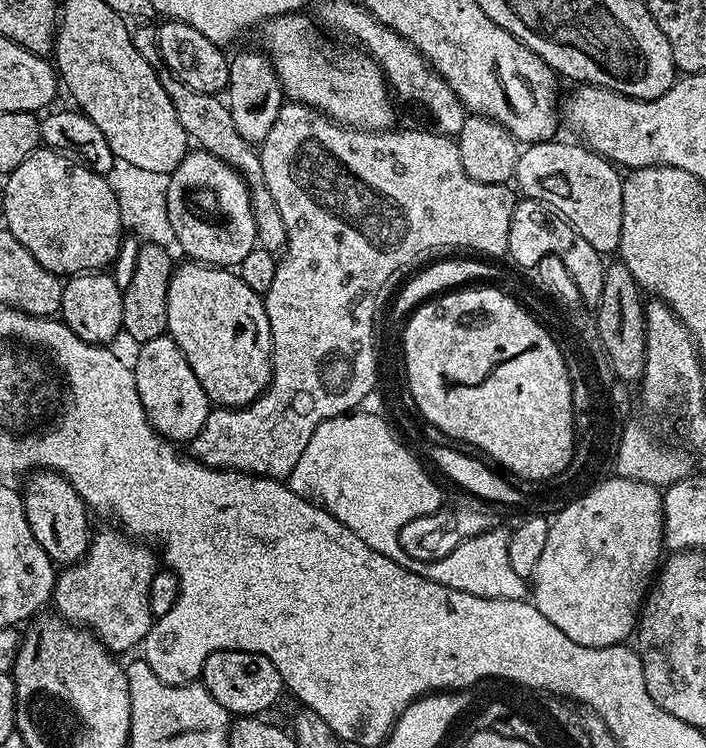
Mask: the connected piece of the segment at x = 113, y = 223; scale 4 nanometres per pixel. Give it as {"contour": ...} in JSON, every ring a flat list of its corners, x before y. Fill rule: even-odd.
{"contour":[[41,146,22,166,7,173,5,180,3,227,43,268,71,278,114,264,125,226,107,175,90,170,55,148]]}

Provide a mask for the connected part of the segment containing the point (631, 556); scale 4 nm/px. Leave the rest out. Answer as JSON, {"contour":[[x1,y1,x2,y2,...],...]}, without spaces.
{"contour":[[604,478,560,509,556,520,554,516,548,525,546,546,542,549,542,558,538,558,538,570,530,578,531,603,575,644,587,648,623,644,637,627,640,609,662,560,660,548,665,547,665,542,661,489,637,480]]}

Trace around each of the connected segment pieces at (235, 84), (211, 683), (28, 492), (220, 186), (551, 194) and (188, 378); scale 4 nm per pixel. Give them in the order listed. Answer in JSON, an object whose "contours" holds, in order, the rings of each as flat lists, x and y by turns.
{"contours":[[[263,51,240,52,229,59,226,103,242,138,259,145,266,134,270,134,270,126,274,126,274,118,278,118,278,110,285,102,284,88,280,85,278,74]],[[218,650,210,654,204,663,202,683,206,691,233,717,259,717,267,708,276,704,280,695,285,695,284,679,278,674,278,666,257,652,242,650]],[[37,470,31,473,27,480,28,485,22,488,26,522,30,522,30,530,34,538,38,538,38,546,46,550,53,565,71,566,81,563,88,553,90,543,88,505,80,497,78,490,74,490,72,483,54,471]],[[203,150,189,151,170,174,166,209,174,234,180,243,180,252,189,261,231,269,239,266,242,258,257,247,256,223,248,187,222,158]],[[558,141,527,145,521,151,516,163,515,187,527,199,551,205,596,252,615,253,620,246,622,230,621,173,611,161,589,151,584,145]],[[167,334,139,345,138,351,140,353,136,356,132,373,138,386,138,398,142,398,149,424,165,440,191,442,206,422,210,401,206,390,202,390,202,382,198,382,194,370,190,370,186,354,182,354,182,350]]]}

